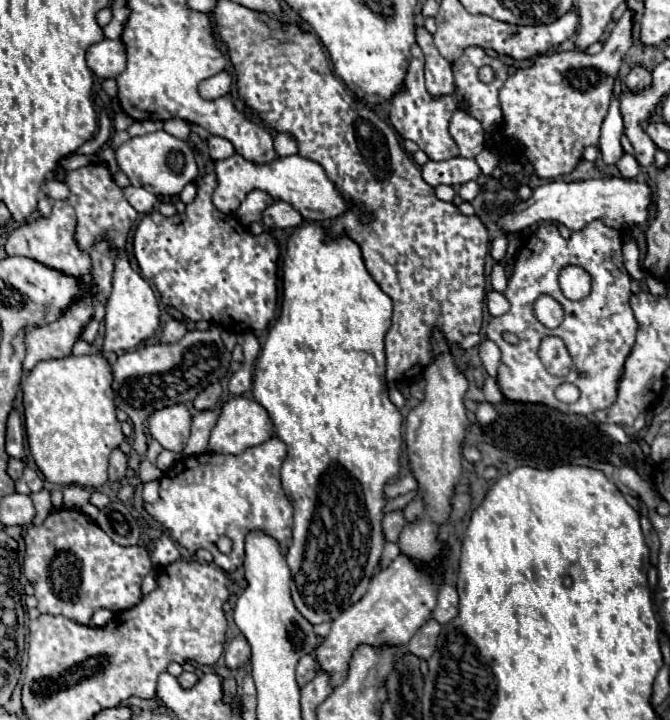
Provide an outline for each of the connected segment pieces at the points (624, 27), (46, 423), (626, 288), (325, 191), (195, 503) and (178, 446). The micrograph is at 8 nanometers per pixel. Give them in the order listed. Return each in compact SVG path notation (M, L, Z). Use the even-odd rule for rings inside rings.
M625 10L625 14L617 20L617 26L613 28L609 40L605 42L603 50L595 56L579 50L567 50L567 52L555 52L549 56L539 56L531 68L517 70L507 78L499 92L501 110L503 110L503 126L497 128L497 132L503 136L503 140L513 140L509 144L515 146L515 156L521 158L521 162L531 162L533 170L539 178L557 178L563 174L569 174L577 162L581 160L581 152L587 146L595 146L599 142L599 130L607 116L613 86L619 74L621 58L633 44L633 10Z
M97 352L91 356L69 356L61 360L43 360L27 376L23 388L25 430L31 456L47 482L51 484L77 484L99 488L107 482L107 460L113 448L123 442L121 422L115 416L111 368Z
M597 220L591 222L587 228L581 228L579 232L571 232L569 238L563 238L555 224L541 224L531 236L525 238L515 256L507 290L503 292L503 296L511 304L511 310L499 318L491 318L487 326L487 338L493 340L501 350L497 384L499 388L503 388L501 392L507 400L547 404L561 412L585 416L593 414L595 410L609 408L613 404L617 396L617 384L623 372L623 362L631 352L631 346L635 344L637 332L637 320L633 316L633 310L629 308L631 278L623 268L621 238L623 230L603 226L603 222ZM571 264L587 270L593 282L589 298L581 302L565 298L557 282L559 272ZM541 294L553 296L565 310L565 320L553 330L537 322L537 316L533 312L533 304ZM503 332L513 332L519 342L505 342L501 338ZM549 334L561 336L573 358L573 368L563 378L551 376L537 356L541 338ZM563 382L571 382L579 388L581 398L575 404L563 404L555 398L555 388Z
M233 154L227 160L213 160L213 166L217 176L213 204L223 214L235 214L239 204L253 190L267 192L273 200L283 200L291 204L305 220L327 222L331 218L341 216L347 210L347 200L337 192L333 182L325 176L323 168L299 154L275 158L273 162L267 162L267 164L255 164L239 154Z
M277 436L267 442L247 448L239 456L231 454L197 454L179 458L159 480L159 500L153 504L143 502L143 508L189 552L205 548L213 554L215 564L227 574L243 566L245 536L249 532L267 532L267 536L279 540L283 554L287 554L293 530L293 506L287 500L279 470L287 446ZM229 536L233 548L229 554L217 550L217 540Z
M173 404L149 416L149 434L171 452L183 452L189 440L189 428L191 414L185 404Z

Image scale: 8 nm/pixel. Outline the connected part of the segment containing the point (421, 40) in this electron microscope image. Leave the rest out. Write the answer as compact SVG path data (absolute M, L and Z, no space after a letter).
M417 28L415 38L425 54L425 80L427 80L429 94L433 96L451 94L455 88L451 64L437 52L431 34L425 28Z

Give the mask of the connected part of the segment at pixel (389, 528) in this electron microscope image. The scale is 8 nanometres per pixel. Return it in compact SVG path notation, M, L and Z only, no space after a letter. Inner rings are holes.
M401 510L385 514L383 524L381 524L381 526L383 526L385 542L397 542L397 536L399 536L399 532L403 530L403 524L405 524L405 518L403 518L403 512L401 512Z

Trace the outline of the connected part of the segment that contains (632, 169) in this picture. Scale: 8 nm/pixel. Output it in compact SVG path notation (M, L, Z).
M623 154L617 162L617 168L619 168L623 178L635 178L639 174L639 164L637 164L633 154Z

